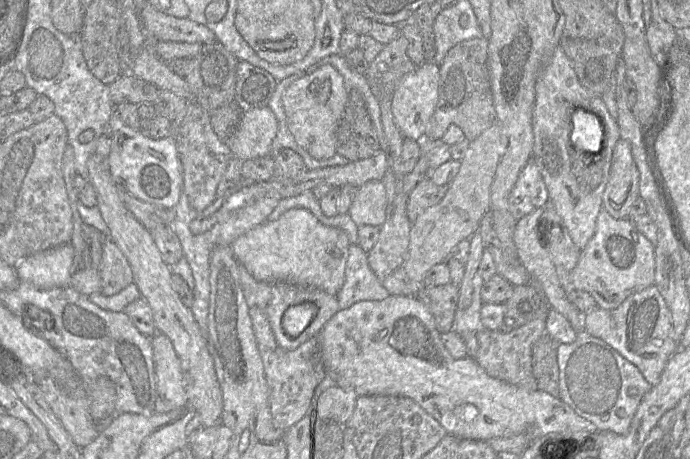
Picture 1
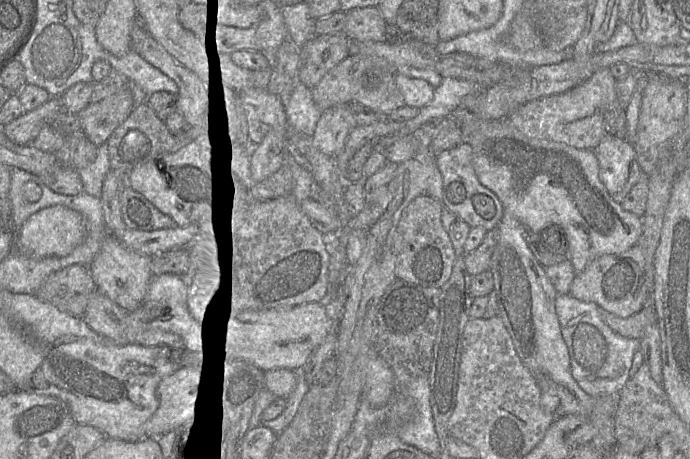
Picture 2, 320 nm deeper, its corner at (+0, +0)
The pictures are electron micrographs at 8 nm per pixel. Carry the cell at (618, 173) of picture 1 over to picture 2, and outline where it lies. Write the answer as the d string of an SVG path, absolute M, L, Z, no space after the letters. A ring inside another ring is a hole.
M606 134L593 150L599 166L599 178L610 197L621 204L641 176L633 145Z

